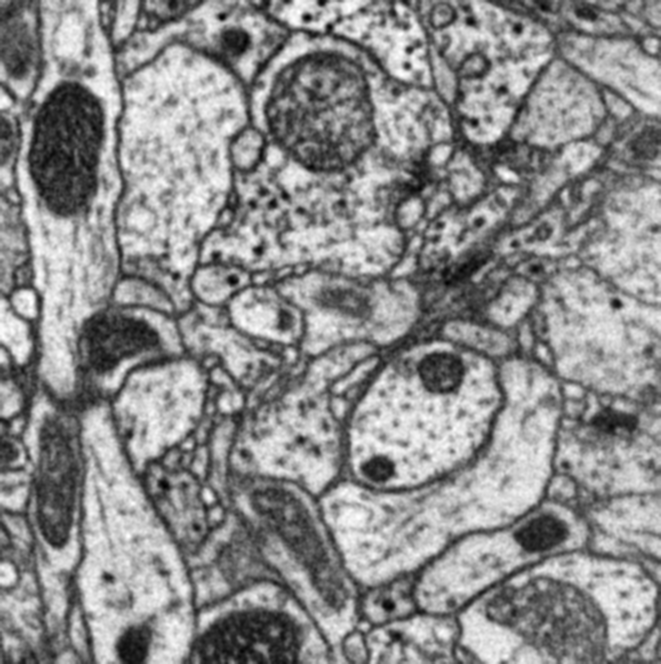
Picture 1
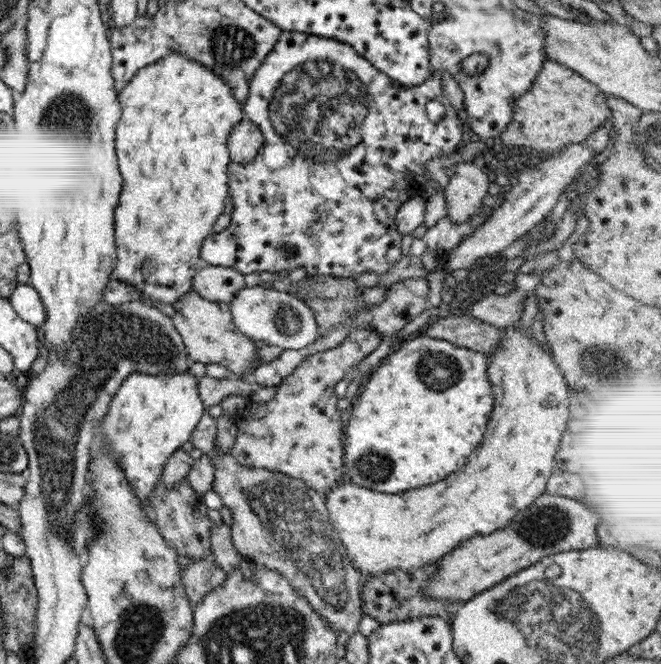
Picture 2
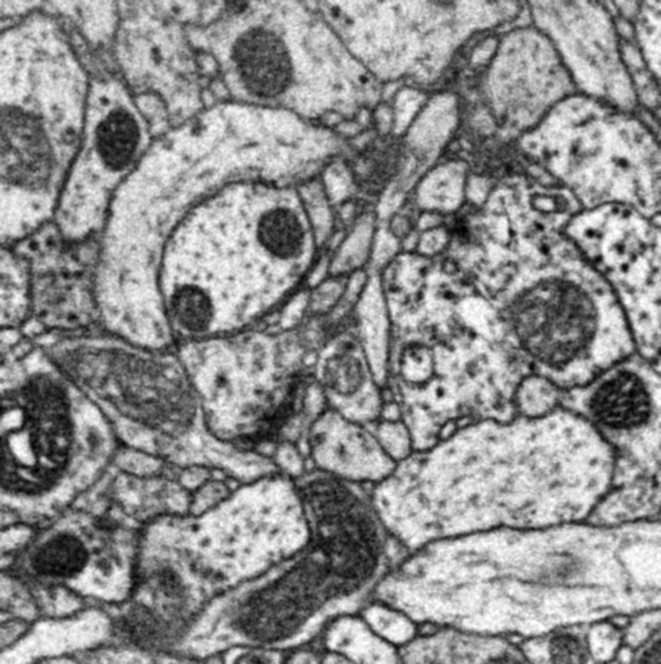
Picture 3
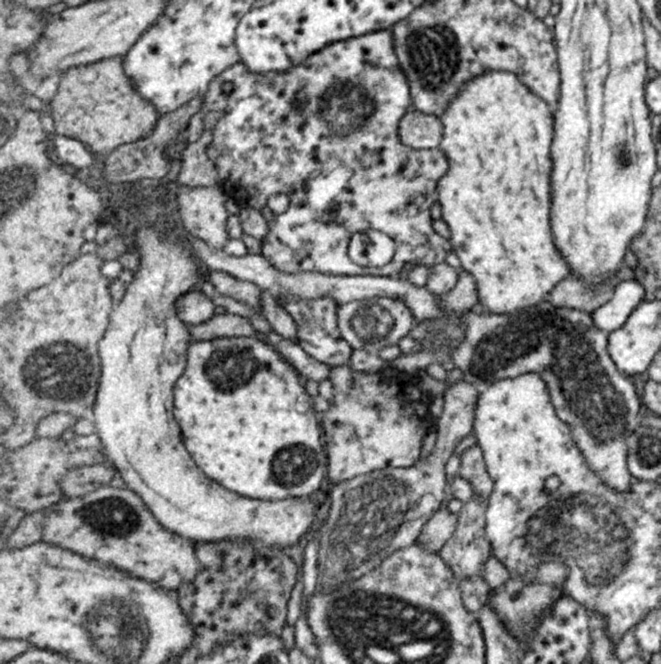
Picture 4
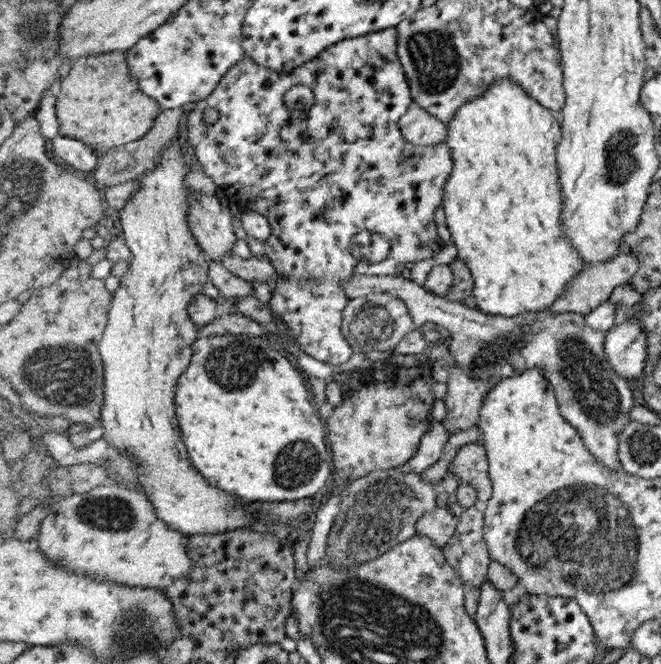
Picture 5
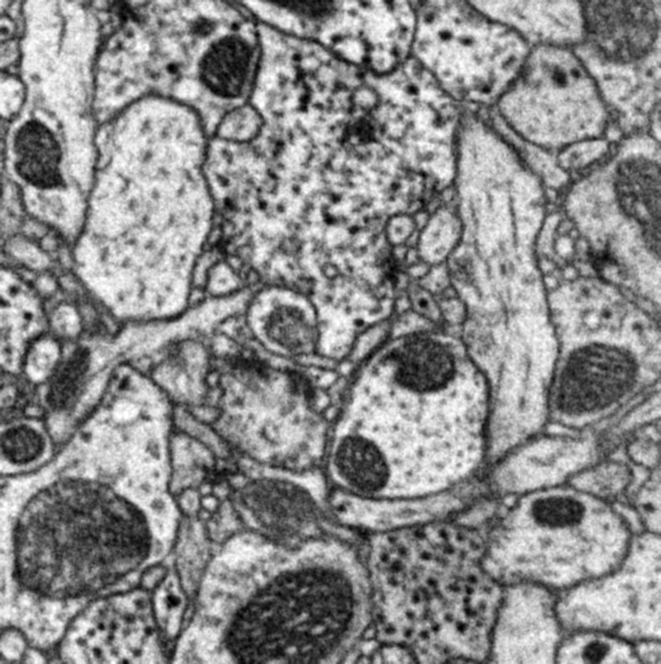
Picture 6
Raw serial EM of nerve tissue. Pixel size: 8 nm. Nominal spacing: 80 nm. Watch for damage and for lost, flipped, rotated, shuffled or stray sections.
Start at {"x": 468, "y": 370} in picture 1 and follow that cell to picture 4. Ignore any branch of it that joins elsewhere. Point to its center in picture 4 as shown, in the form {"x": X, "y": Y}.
{"x": 249, "y": 425}

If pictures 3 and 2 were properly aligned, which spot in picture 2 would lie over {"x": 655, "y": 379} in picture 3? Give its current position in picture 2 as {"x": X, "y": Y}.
{"x": 247, "y": 14}

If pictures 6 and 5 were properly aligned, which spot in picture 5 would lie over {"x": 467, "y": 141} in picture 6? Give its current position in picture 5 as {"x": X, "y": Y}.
{"x": 193, "y": 141}

